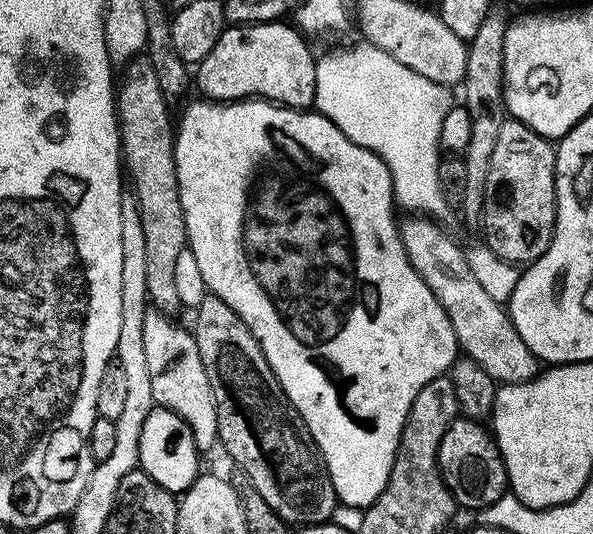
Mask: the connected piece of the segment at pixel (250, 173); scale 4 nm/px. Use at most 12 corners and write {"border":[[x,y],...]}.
{"border":[[197,98],[187,247],[338,501],[459,355],[393,179],[320,112]]}

